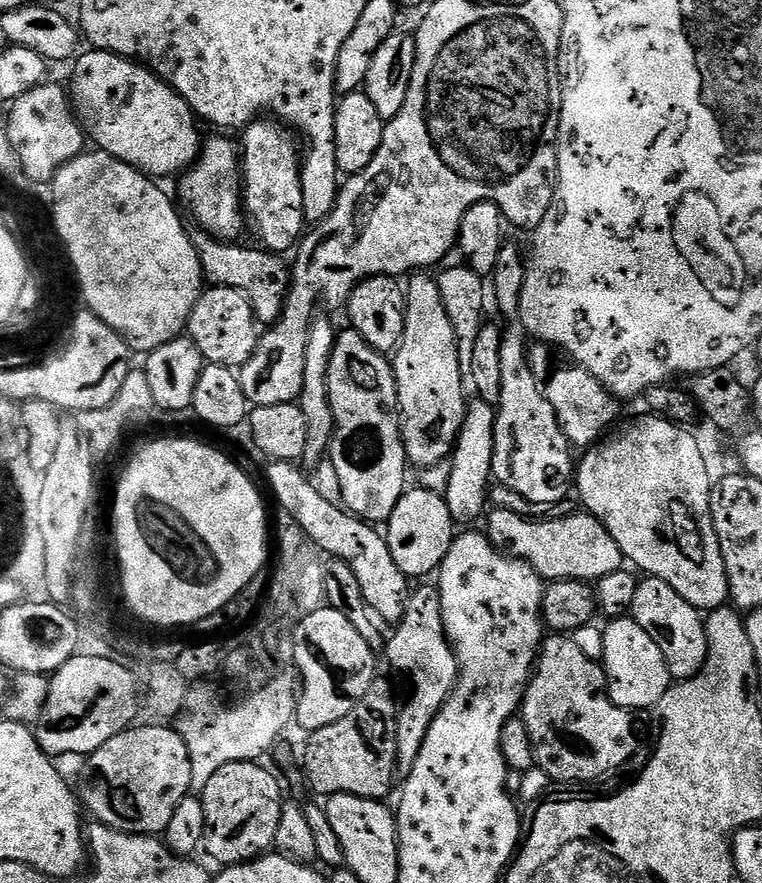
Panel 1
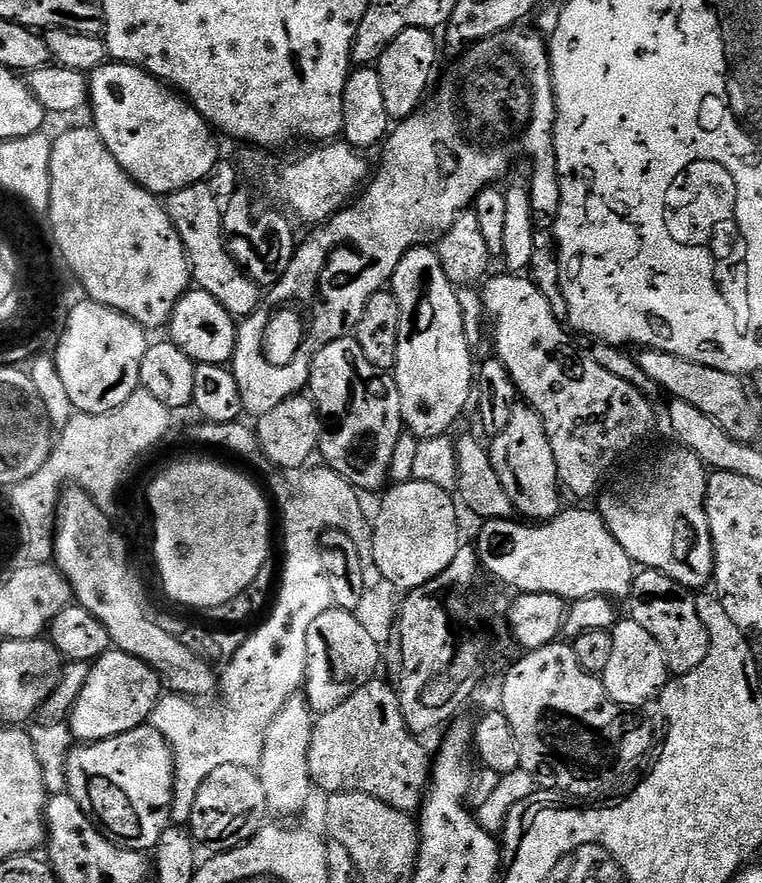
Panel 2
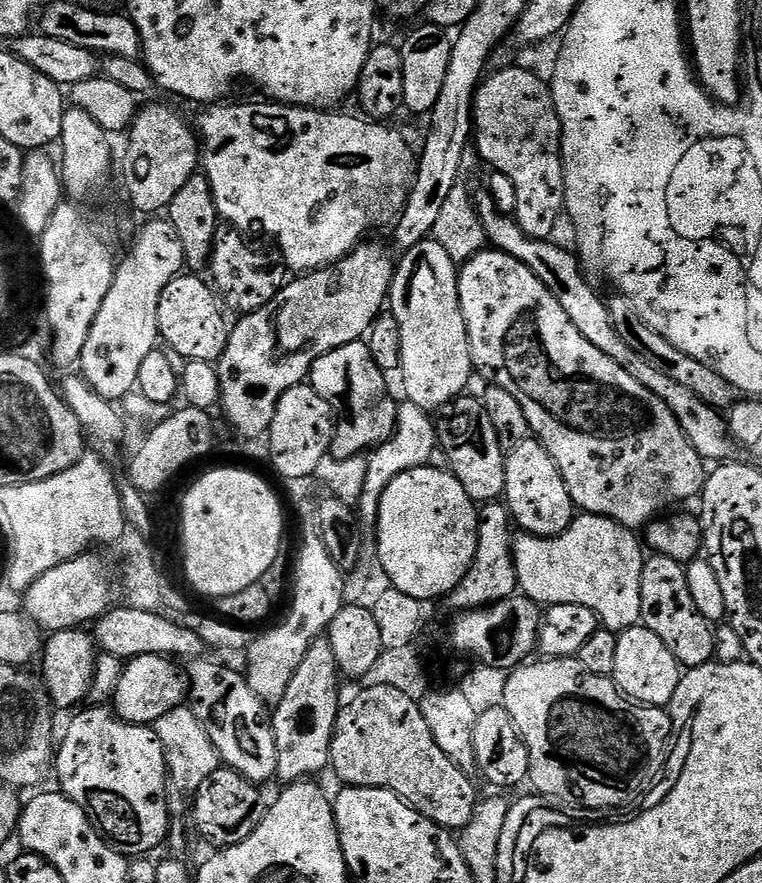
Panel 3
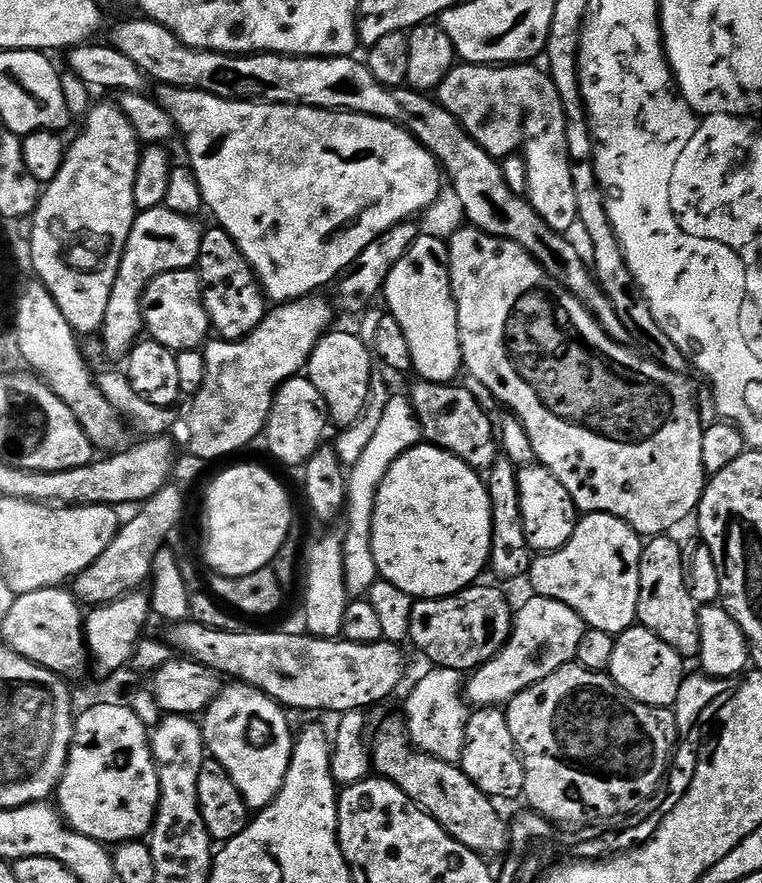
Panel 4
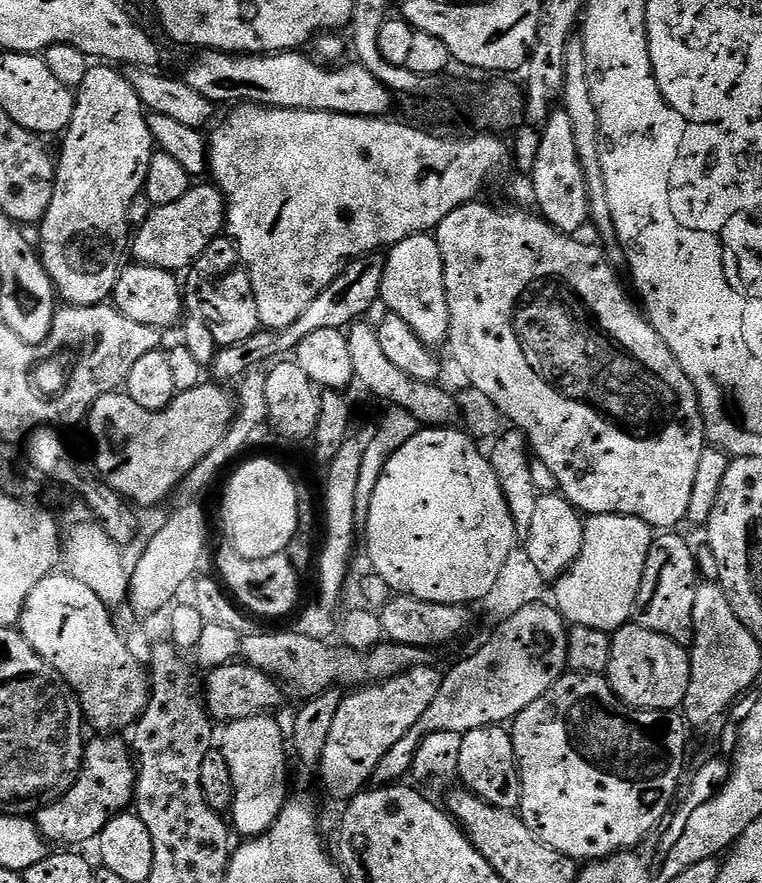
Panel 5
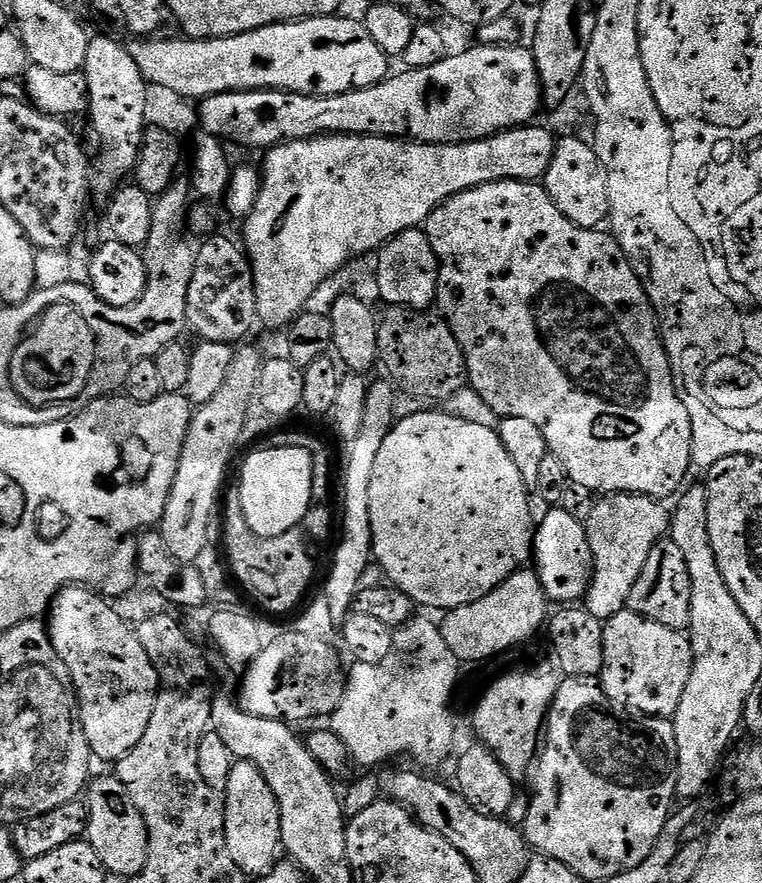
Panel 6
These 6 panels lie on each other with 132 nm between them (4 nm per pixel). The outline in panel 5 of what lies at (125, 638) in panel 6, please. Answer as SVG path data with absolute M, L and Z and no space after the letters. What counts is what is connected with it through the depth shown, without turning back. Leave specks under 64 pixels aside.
M57 570L50 576L44 576L36 583L34 590L24 603L24 609L20 614L18 631L34 646L34 650L66 683L68 683L77 700L80 701L85 721L92 724L100 734L116 734L125 728L131 729L136 721L146 710L150 695L150 676L145 669L134 660L130 651L126 648L126 642L119 637L115 629L113 613L86 586L86 582L78 582L78 578L69 576L67 571Z

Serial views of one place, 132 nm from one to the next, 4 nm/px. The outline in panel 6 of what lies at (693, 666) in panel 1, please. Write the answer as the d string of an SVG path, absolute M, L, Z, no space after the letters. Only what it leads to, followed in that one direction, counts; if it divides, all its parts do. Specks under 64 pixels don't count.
M670 538L659 540L650 550L650 558L646 558L646 566L642 566L642 574L638 574L638 582L634 582L634 590L630 590L627 611L636 612L650 622L658 622L658 626L666 626L675 632L684 632L690 622L690 572L686 570L686 558L682 550L674 546Z

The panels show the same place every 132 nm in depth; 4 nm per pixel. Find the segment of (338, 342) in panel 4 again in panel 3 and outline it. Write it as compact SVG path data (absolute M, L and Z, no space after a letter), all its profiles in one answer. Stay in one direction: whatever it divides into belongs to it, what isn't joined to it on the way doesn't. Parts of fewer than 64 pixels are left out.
M363 339L350 342L346 346L331 348L330 351L323 352L312 363L312 371L310 373L312 389L315 392L320 392L322 398L334 402L334 411L337 415L336 432L332 436L331 455L336 456L338 459L348 459L360 453L367 453L391 438L396 426L396 409L398 404L396 400L392 401L392 396L388 393L388 384L384 379L386 379L384 369L376 365L367 343Z

